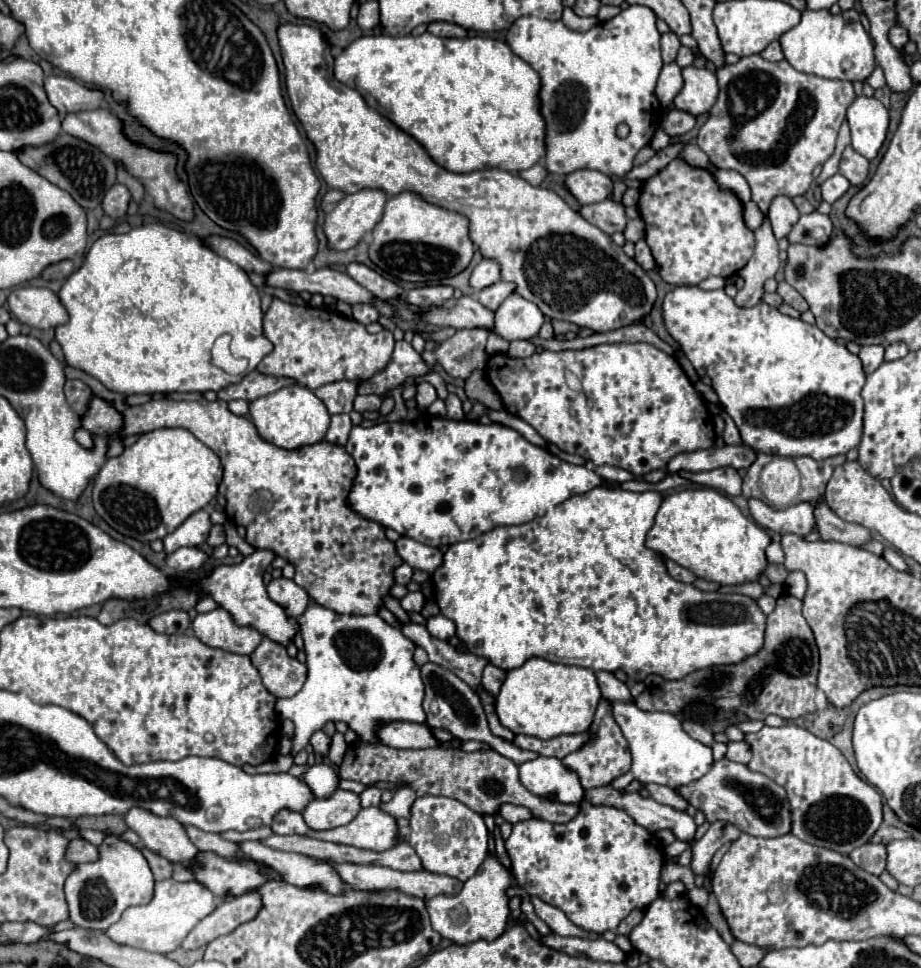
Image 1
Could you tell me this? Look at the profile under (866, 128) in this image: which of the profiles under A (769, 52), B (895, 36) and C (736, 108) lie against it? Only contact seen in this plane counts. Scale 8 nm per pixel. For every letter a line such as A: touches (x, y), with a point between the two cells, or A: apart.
A: apart
B: apart
C: touches (848, 107)

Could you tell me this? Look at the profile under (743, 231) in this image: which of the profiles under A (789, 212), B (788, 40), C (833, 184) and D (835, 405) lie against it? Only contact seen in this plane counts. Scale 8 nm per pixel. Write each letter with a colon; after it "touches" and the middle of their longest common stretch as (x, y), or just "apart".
A: apart
B: apart
C: apart
D: touches (685, 285)

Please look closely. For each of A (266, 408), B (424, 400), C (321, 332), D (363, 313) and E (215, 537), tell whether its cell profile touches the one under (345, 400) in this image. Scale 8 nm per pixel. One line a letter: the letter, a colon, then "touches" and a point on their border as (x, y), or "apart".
A: touches (322, 402)
B: apart
C: touches (336, 380)
D: apart
E: apart

